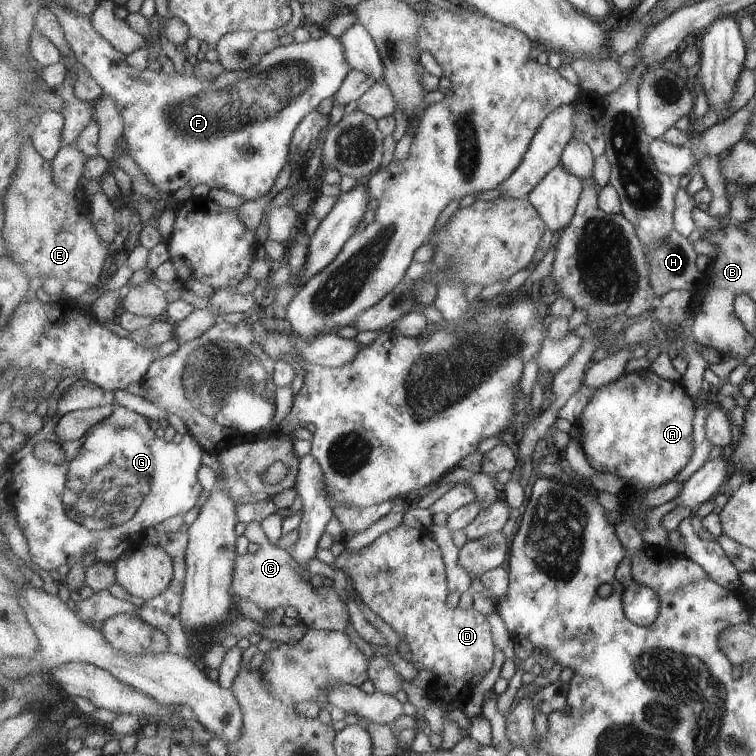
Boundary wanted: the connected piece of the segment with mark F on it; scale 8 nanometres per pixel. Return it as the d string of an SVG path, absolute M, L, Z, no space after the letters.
M67 5L45 7L51 9L59 19L77 63L88 69L105 95L117 101L126 124L124 133L129 153L155 187L169 195L183 186L195 188L201 183L213 189L227 189L241 195L246 201L267 196L289 162L295 129L311 111L319 108L325 98L335 96L351 69L341 39L328 34L305 43L293 41L288 46L279 45L252 69L226 70L210 83L199 80L194 74L182 76L178 73L167 74L163 70L136 69L124 62L127 55L101 36L86 16Z

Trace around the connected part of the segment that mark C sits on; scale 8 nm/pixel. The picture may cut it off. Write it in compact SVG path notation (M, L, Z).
M262 523L248 524L245 536L260 548L256 553L239 555L234 570L233 593L260 606L264 611L275 612L277 608L293 606L298 611L300 623L310 629L345 632L349 628L350 612L334 586L313 588L307 571L293 558L289 549L278 548L266 536Z

